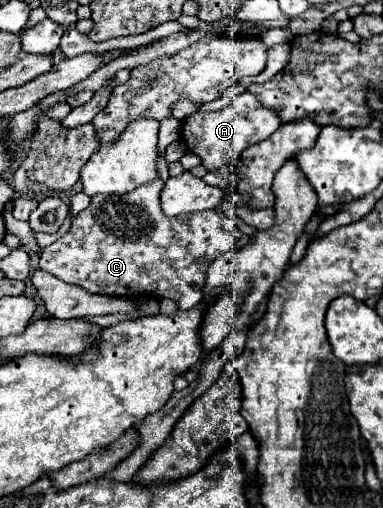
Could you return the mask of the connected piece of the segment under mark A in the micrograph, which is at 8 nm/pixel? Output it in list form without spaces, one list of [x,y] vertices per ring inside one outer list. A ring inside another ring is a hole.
[[[247,91],[247,93],[237,95],[227,107],[223,107],[219,111],[209,111],[209,113],[197,111],[197,113],[185,117],[181,121],[181,137],[183,137],[185,145],[189,147],[189,151],[199,153],[203,165],[209,171],[215,171],[227,163],[239,161],[241,153],[249,145],[263,141],[273,131],[277,131],[279,125],[281,125],[279,111],[261,105],[261,101]],[[183,125],[185,125],[185,135],[183,135]]]

